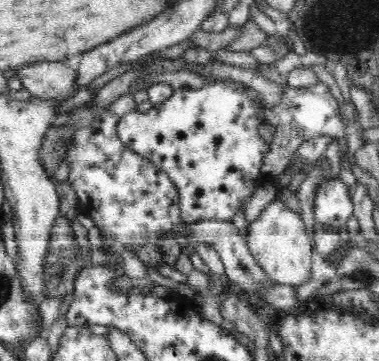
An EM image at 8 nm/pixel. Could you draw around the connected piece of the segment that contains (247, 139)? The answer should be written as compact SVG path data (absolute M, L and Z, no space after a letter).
M216 80L214 83L206 83L199 90L176 90L165 102L153 105L151 110L133 110L117 122L117 134L124 145L145 157L173 180L181 197L179 209L183 223L203 220L232 222L237 211L242 210L251 200L255 190L267 182L278 191L284 189L278 178L261 173L263 156L265 152L269 152L270 145L257 132L259 120L255 118L255 114L259 106L253 101L253 94L255 91L242 82Z

